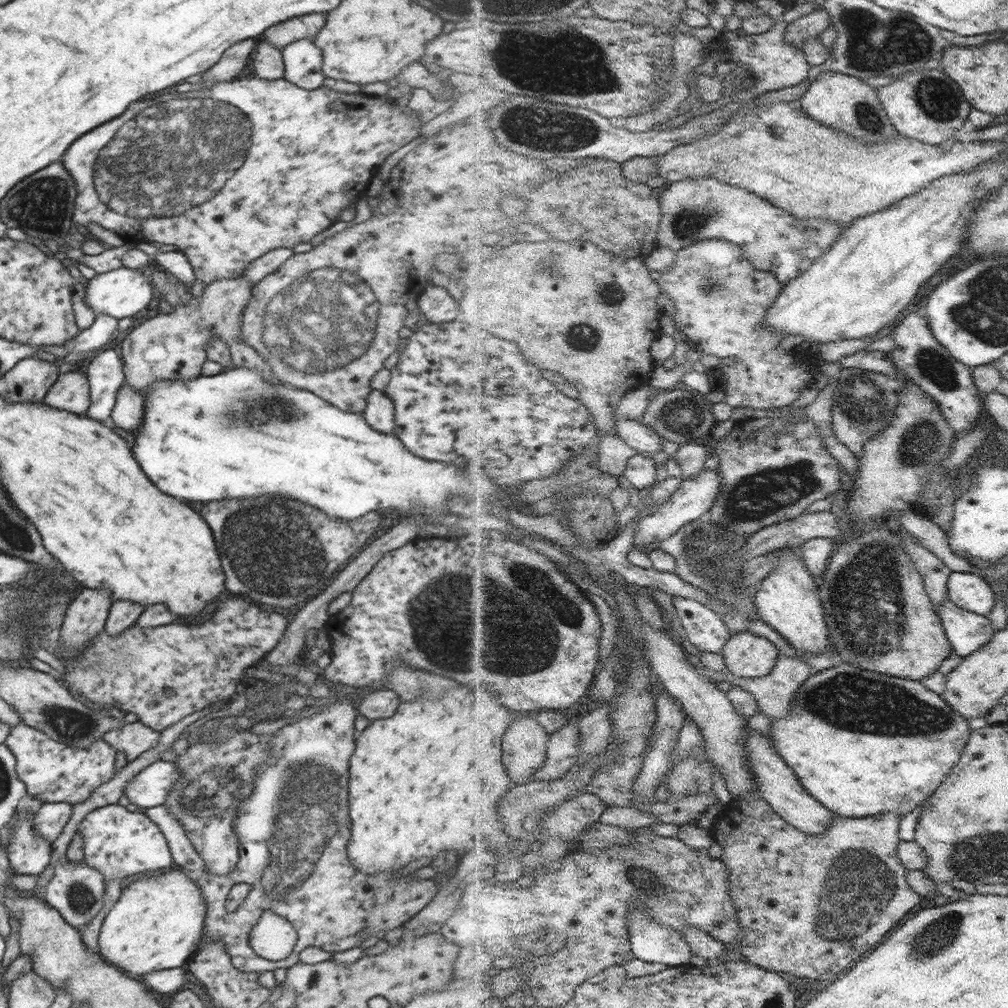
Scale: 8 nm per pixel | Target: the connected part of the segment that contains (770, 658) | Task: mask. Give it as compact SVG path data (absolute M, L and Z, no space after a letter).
M752 630L733 635L724 652L728 669L734 675L753 679L774 671L780 655L781 650L773 640Z

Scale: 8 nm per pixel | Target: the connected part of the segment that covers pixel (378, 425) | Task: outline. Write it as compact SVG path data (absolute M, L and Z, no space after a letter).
M371 390L363 410L364 420L378 432L394 433L394 403L379 390Z

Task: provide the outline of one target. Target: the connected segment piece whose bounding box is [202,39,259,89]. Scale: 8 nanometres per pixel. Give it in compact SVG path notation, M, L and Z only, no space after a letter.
M247 39L228 47L220 60L203 72L204 84L202 84L202 89L210 88L214 83L236 79L248 62L248 58L250 58L250 54L252 54L252 50L258 41Z

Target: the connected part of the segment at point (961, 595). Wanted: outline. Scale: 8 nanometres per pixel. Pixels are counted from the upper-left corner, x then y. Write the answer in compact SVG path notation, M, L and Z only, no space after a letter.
M951 571L947 584L948 598L962 608L987 616L997 602L992 588L973 573Z

